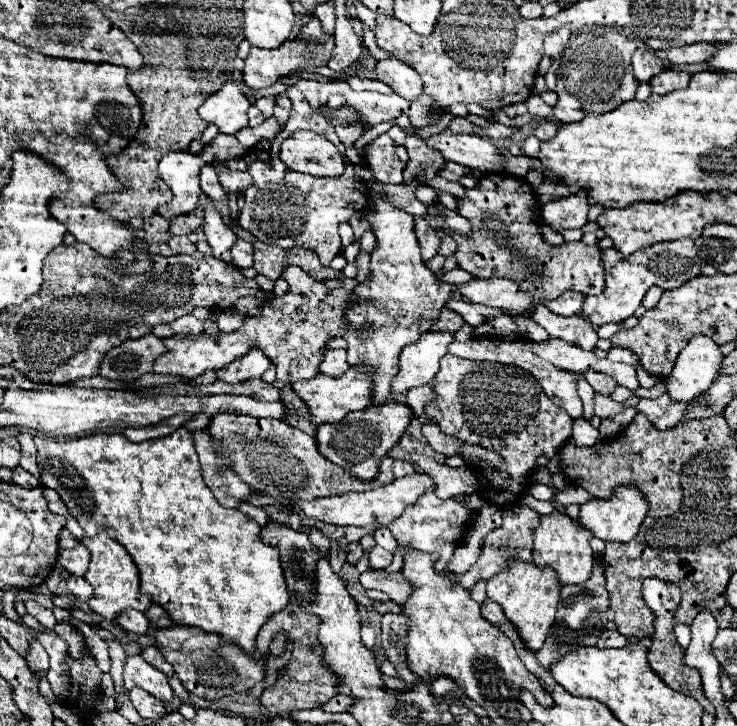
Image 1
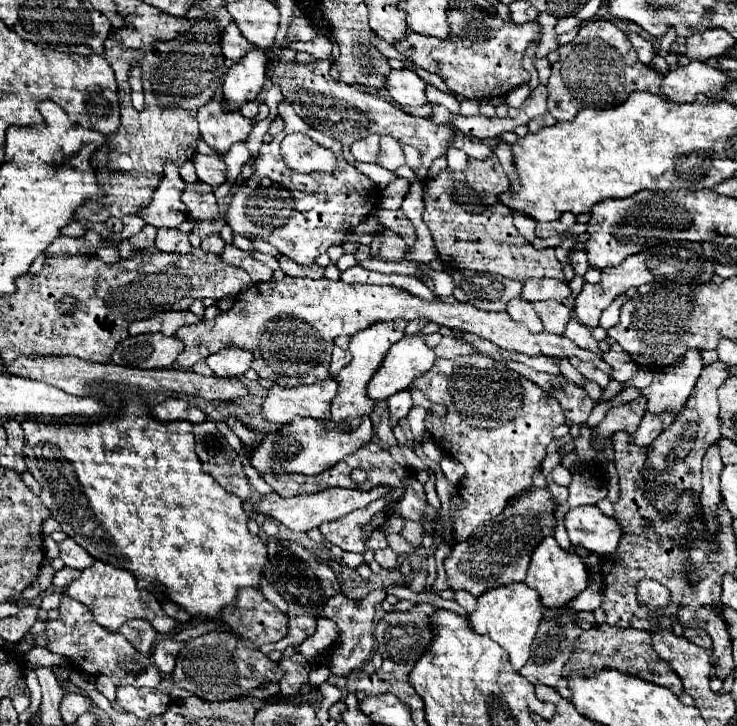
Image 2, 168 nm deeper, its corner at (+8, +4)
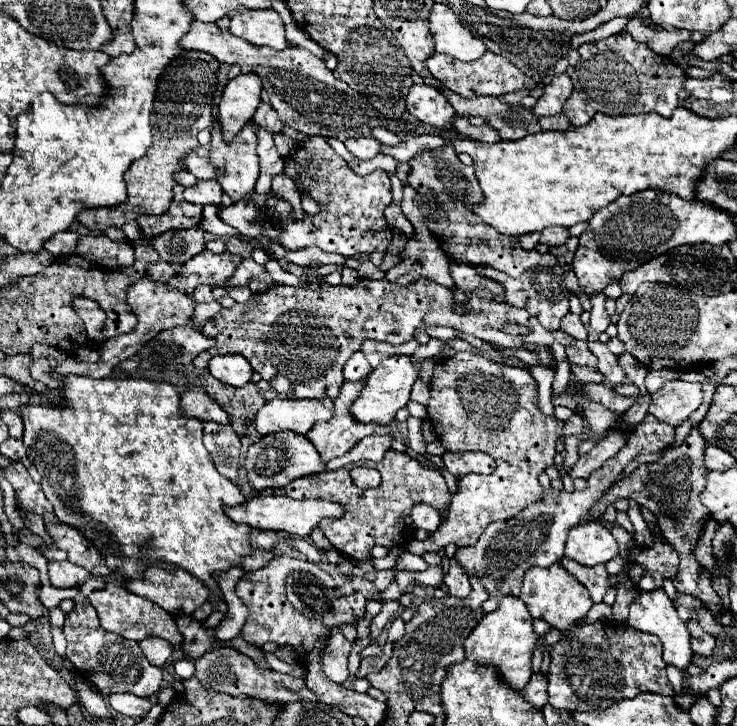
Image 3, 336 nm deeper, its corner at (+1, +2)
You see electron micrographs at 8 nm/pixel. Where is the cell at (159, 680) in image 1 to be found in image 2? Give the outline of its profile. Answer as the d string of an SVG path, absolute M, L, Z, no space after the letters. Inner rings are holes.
M62 594L58 612L60 612L60 618L48 622L48 626L46 626L46 636L48 636L46 648L50 652L62 654L62 656L74 660L74 664L78 664L78 668L82 668L86 674L92 674L92 676L106 674L116 684L152 686L152 688L156 688L160 684L160 670L150 662L150 658L136 652L122 634L118 634L118 632L110 634L110 632L102 630L92 620L90 610L82 602L76 602L68 594Z

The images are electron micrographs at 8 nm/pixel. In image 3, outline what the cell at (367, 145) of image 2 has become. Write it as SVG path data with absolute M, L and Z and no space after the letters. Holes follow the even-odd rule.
M357 136L357 138L347 138L345 146L355 158L369 160L379 152L381 142L377 142L373 136Z

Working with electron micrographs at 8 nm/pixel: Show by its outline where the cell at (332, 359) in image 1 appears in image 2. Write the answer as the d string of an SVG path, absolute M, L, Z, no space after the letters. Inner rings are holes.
M334 348L334 352L332 352L332 362L330 362L330 368L328 368L328 372L330 372L330 376L336 376L338 372L340 372L340 368L342 366L346 366L348 362L352 360L352 356L346 352L346 350L342 350L342 348Z

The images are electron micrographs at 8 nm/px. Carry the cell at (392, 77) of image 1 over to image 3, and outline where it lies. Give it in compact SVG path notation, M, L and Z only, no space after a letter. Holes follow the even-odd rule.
M413 84L407 94L407 110L423 124L457 134L457 130L453 128L455 110L447 102L447 98L433 86Z

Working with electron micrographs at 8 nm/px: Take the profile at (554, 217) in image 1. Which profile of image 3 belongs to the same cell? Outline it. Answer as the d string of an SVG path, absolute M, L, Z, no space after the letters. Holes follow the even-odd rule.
M551 226L551 228L545 228L543 232L541 232L541 244L547 244L547 246L561 246L561 244L565 244L565 240L569 238L569 234L567 234L567 228L563 228L563 226Z

